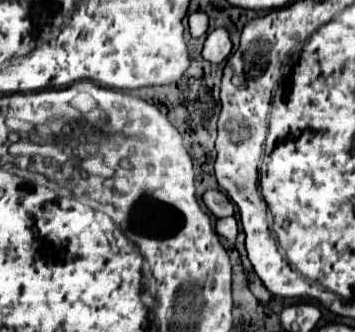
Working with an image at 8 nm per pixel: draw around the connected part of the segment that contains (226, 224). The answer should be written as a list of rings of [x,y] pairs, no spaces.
[[[234,216],[220,218],[220,220],[216,222],[216,232],[218,232],[222,238],[226,238],[228,242],[234,244],[236,234],[238,234],[238,222],[236,222],[236,218],[234,218]]]

